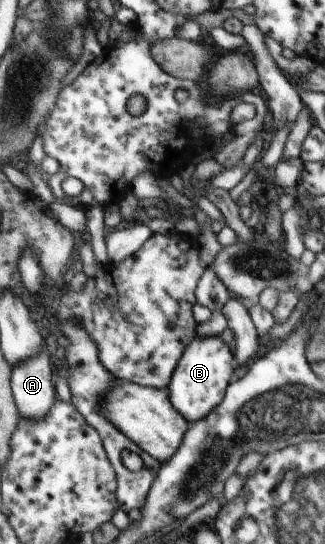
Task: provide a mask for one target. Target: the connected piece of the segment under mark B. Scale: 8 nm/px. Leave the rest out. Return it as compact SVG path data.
M216 335L201 340L193 339L184 355L180 356L166 391L172 407L184 417L189 426L206 419L224 400L229 377L233 373L233 357L229 351L228 345Z

